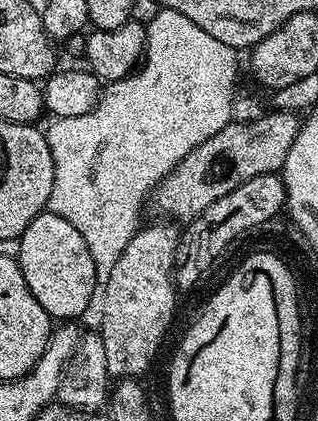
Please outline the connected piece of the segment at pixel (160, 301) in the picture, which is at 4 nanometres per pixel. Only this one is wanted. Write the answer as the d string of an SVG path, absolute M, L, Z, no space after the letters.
M160 221L154 226L142 225L131 236L127 248L123 248L123 256L115 259L111 276L103 280L99 333L107 352L107 372L113 380L140 379L141 373L152 364L173 322L173 309L179 297L175 285L179 230L168 221Z

